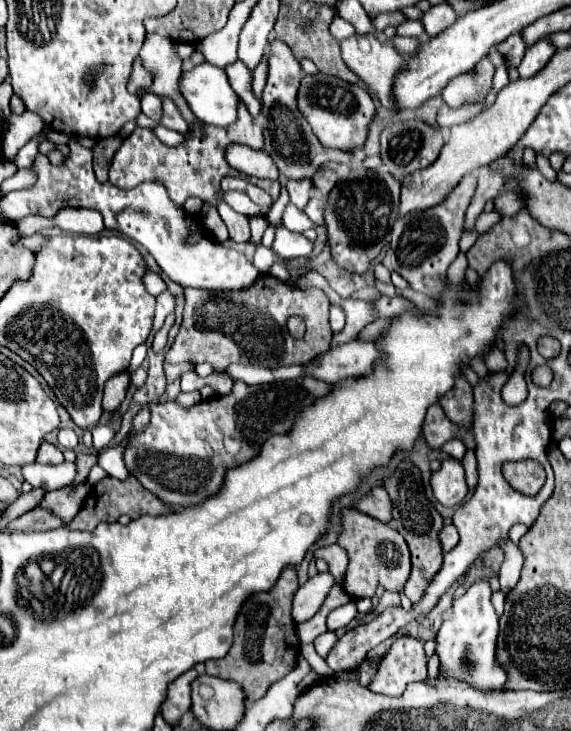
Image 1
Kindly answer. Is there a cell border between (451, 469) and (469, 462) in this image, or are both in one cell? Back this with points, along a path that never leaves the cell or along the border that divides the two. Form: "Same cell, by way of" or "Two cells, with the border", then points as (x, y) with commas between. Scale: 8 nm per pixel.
Two cells, with the border (461, 460), (461, 463), (463, 464), (465, 470), (467, 485), (469, 486), (469, 489), (471, 491)

